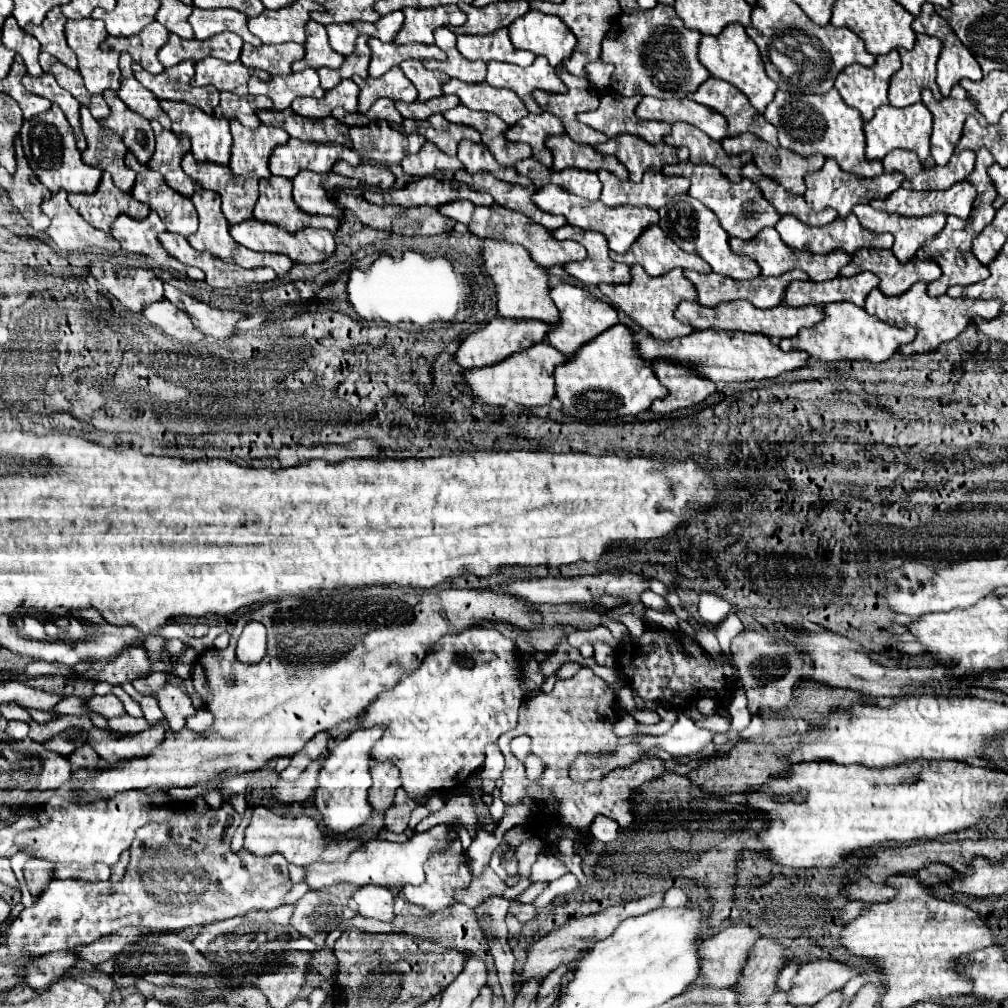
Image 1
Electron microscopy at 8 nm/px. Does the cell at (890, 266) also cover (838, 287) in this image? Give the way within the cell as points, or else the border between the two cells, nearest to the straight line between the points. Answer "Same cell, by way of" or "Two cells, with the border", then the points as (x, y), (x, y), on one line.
Two cells, with the border (838, 277), (851, 277), (855, 274), (858, 274), (859, 272), (869, 271), (875, 274), (875, 276), (877, 276), (877, 278), (879, 279), (878, 287)

